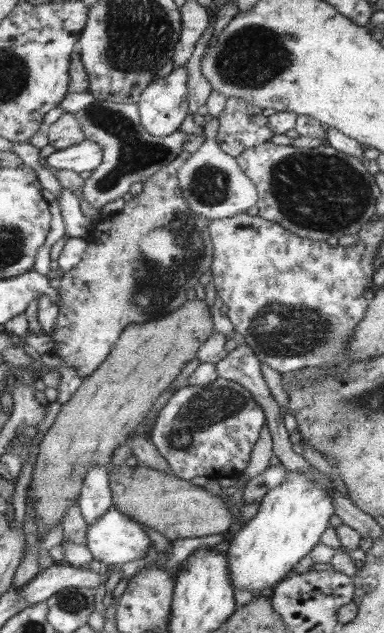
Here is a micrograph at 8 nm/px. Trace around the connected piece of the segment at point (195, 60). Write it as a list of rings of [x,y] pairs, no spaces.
[[[213,22],[208,26],[208,29],[203,33],[203,36],[197,41],[191,58],[186,62],[189,76],[189,112],[195,115],[199,107],[207,103],[207,99],[212,94],[213,89],[211,83],[203,76],[201,70],[202,56],[205,48],[208,47],[208,41],[213,36]]]

